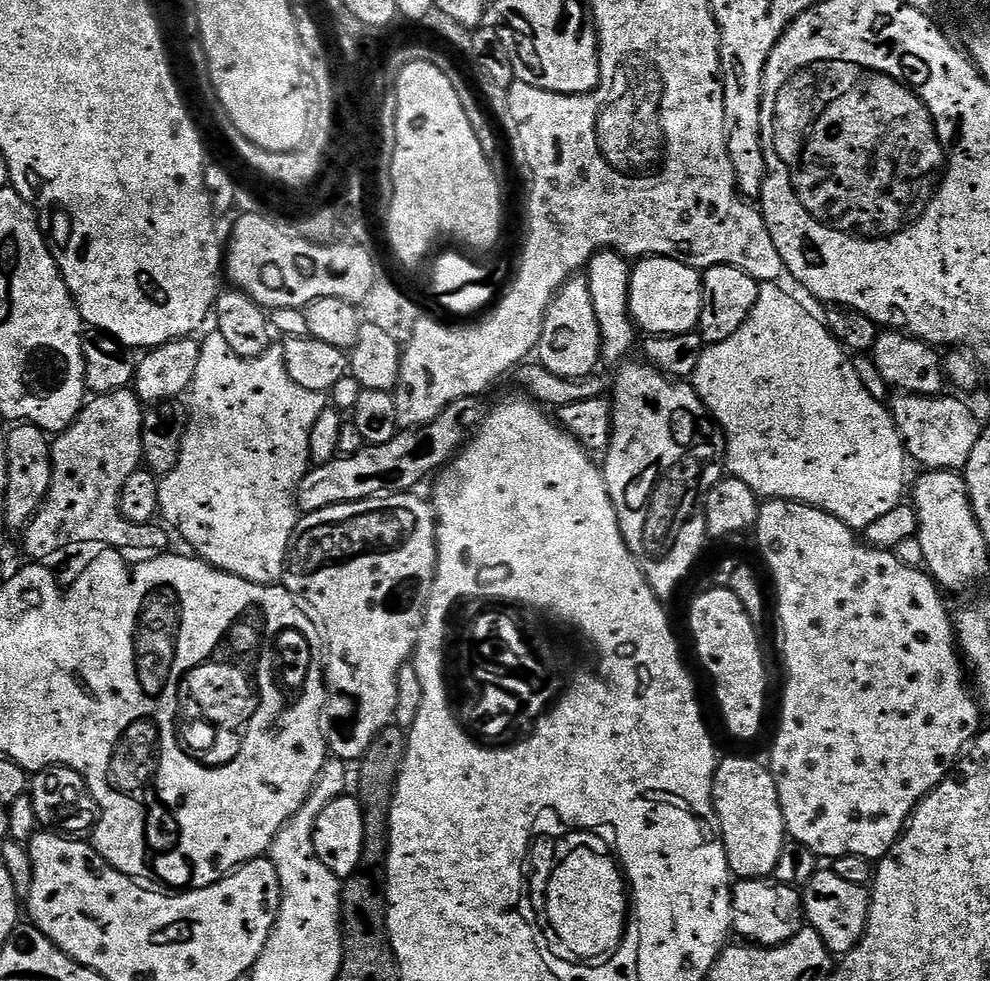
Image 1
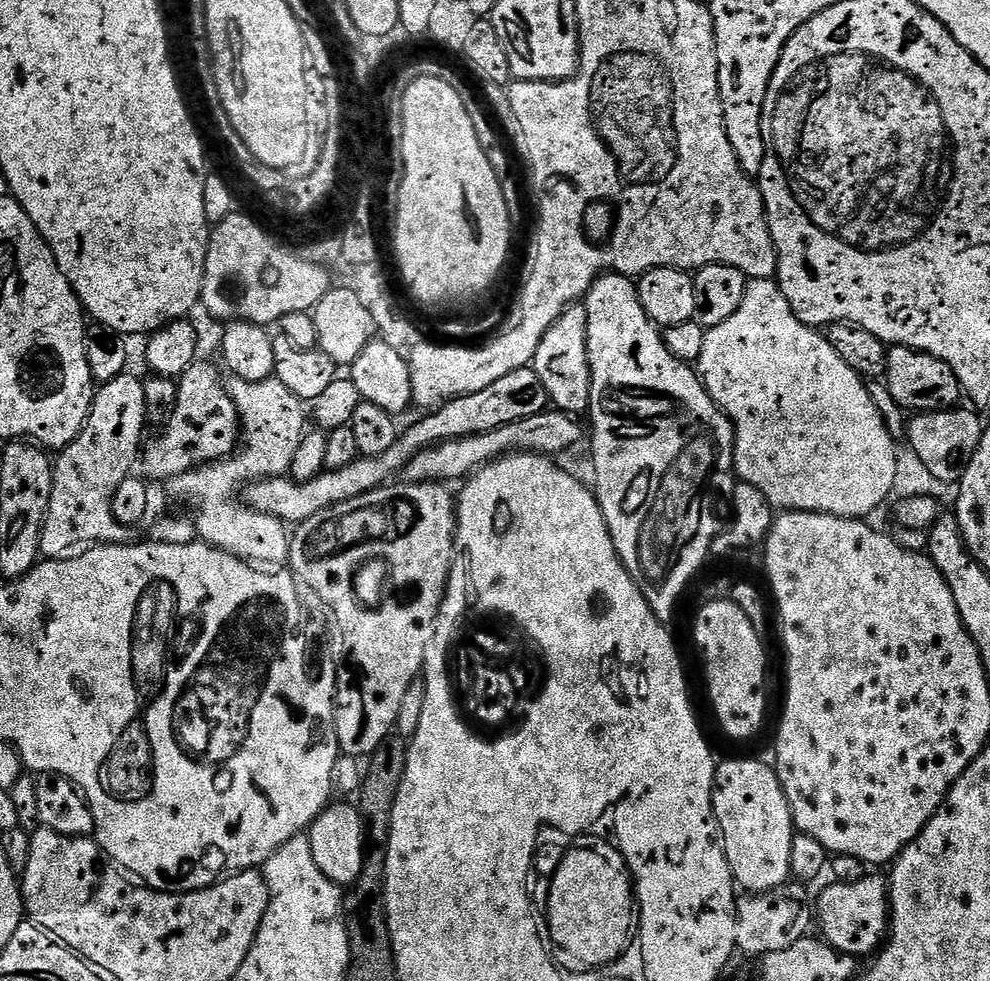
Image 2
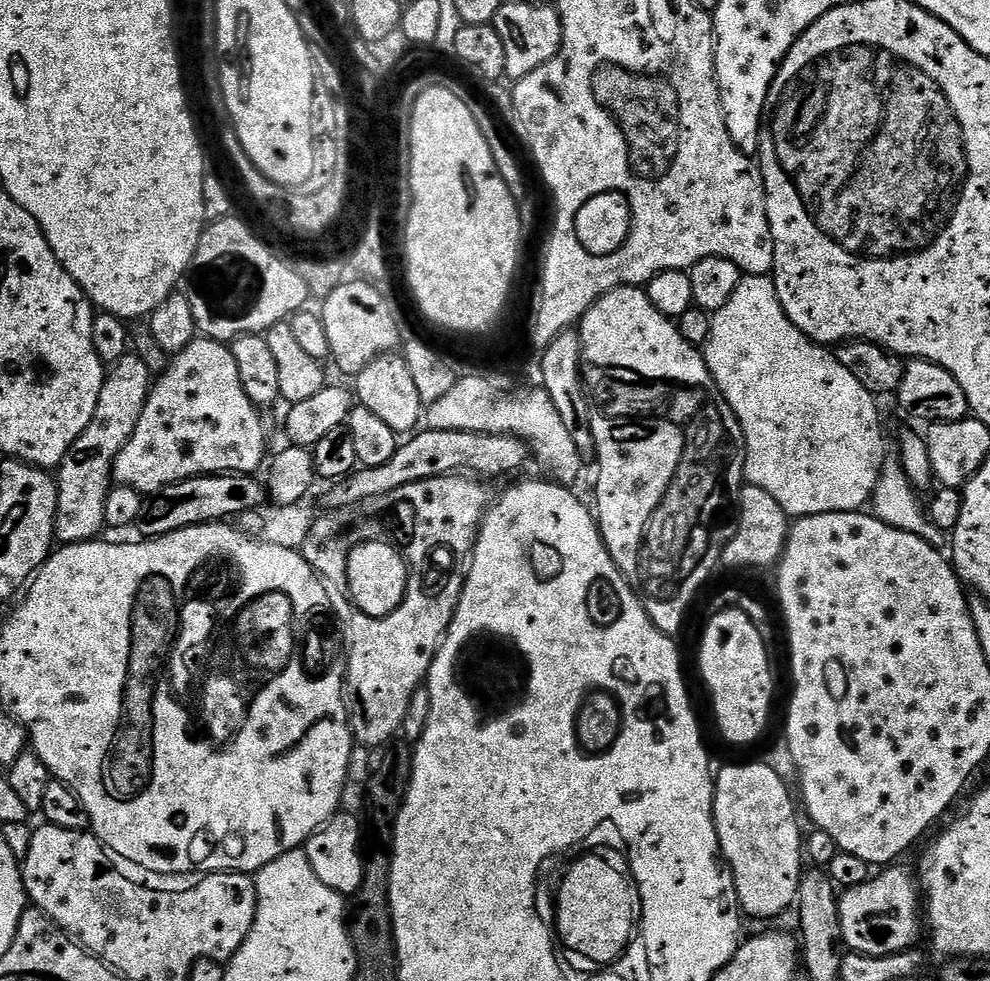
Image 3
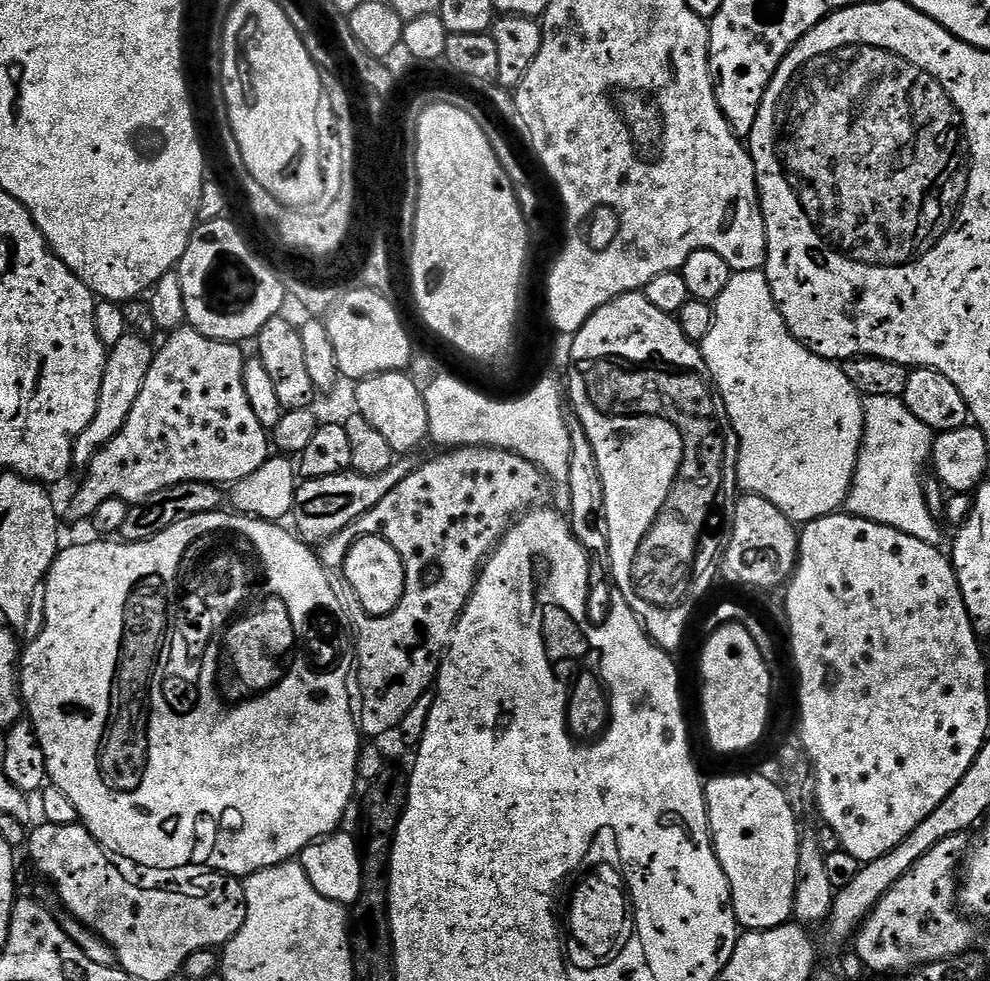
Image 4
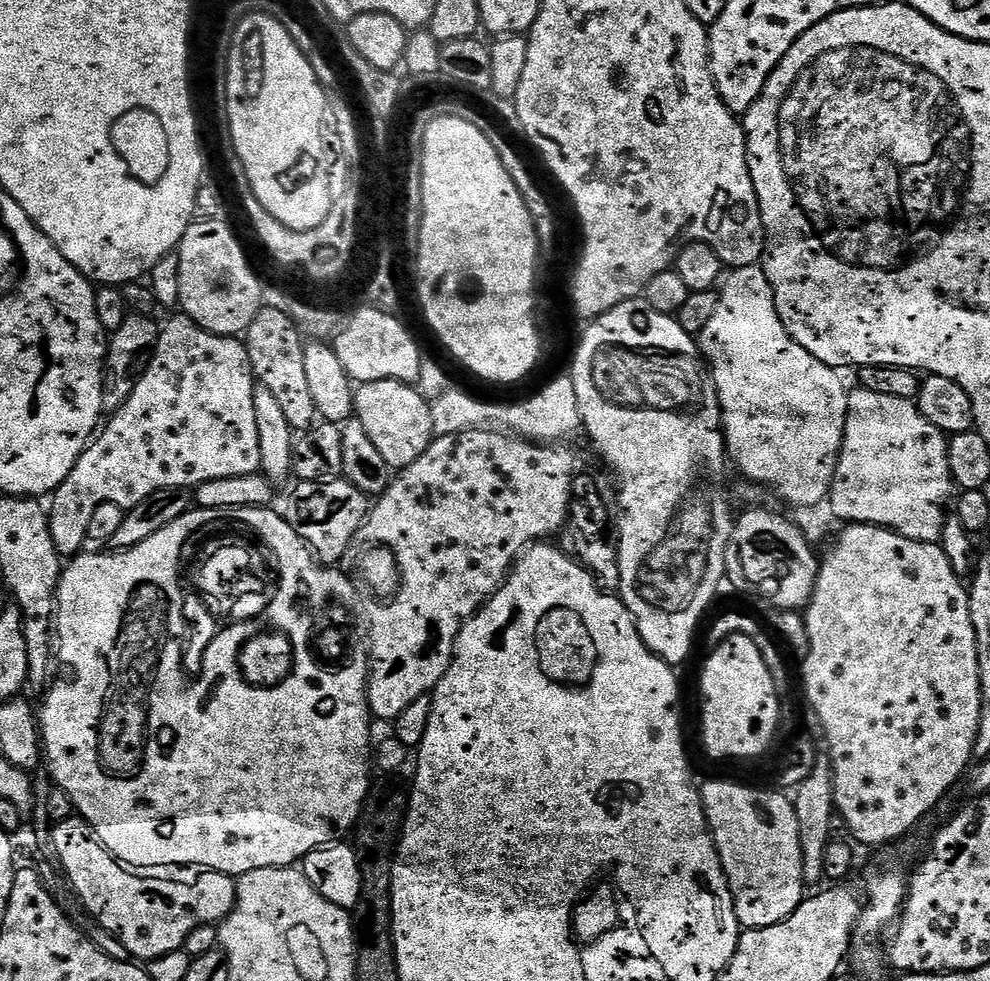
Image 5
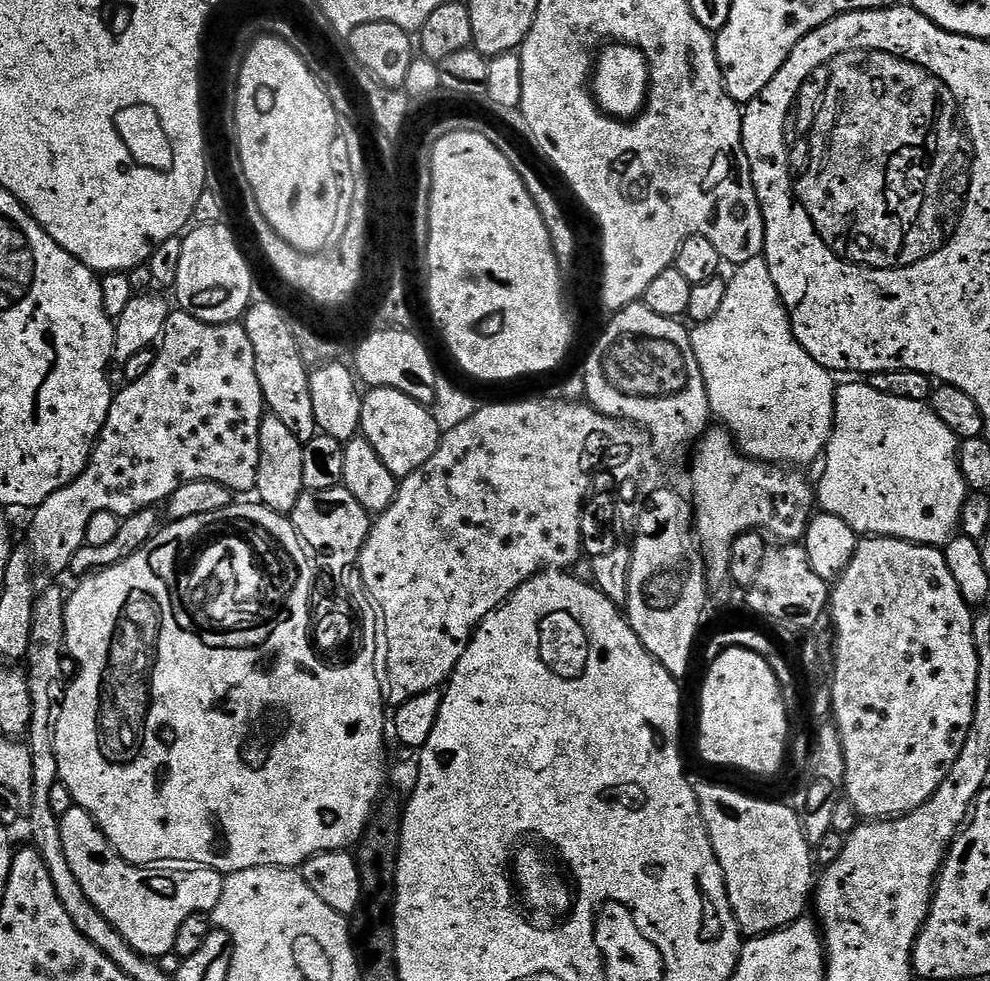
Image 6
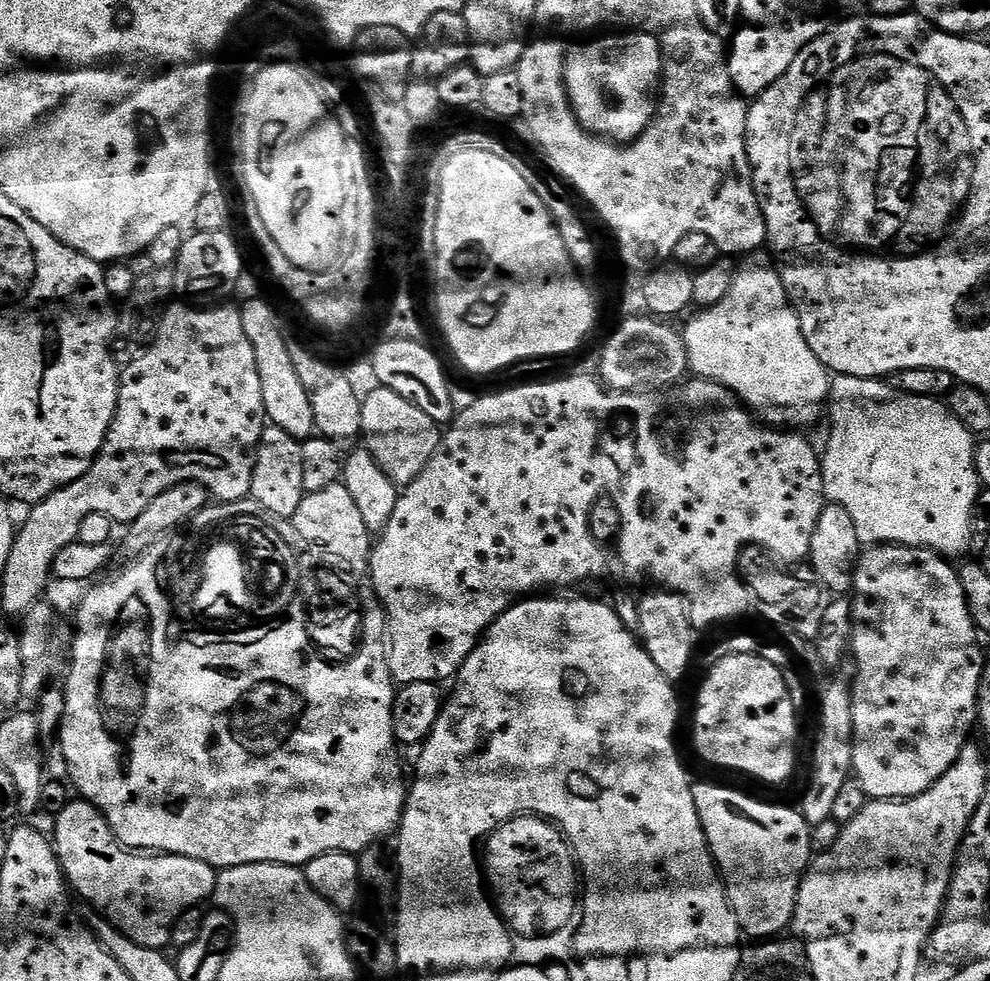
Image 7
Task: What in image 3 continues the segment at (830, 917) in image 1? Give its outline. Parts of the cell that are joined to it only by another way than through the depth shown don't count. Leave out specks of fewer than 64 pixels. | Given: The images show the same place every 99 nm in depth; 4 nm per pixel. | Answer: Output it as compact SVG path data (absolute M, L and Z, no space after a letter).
M900 866L885 867L862 886L854 886L839 893L838 922L842 926L842 941L851 951L864 956L893 956L895 952L909 951L920 932L922 936L922 892L917 877L896 867Z

